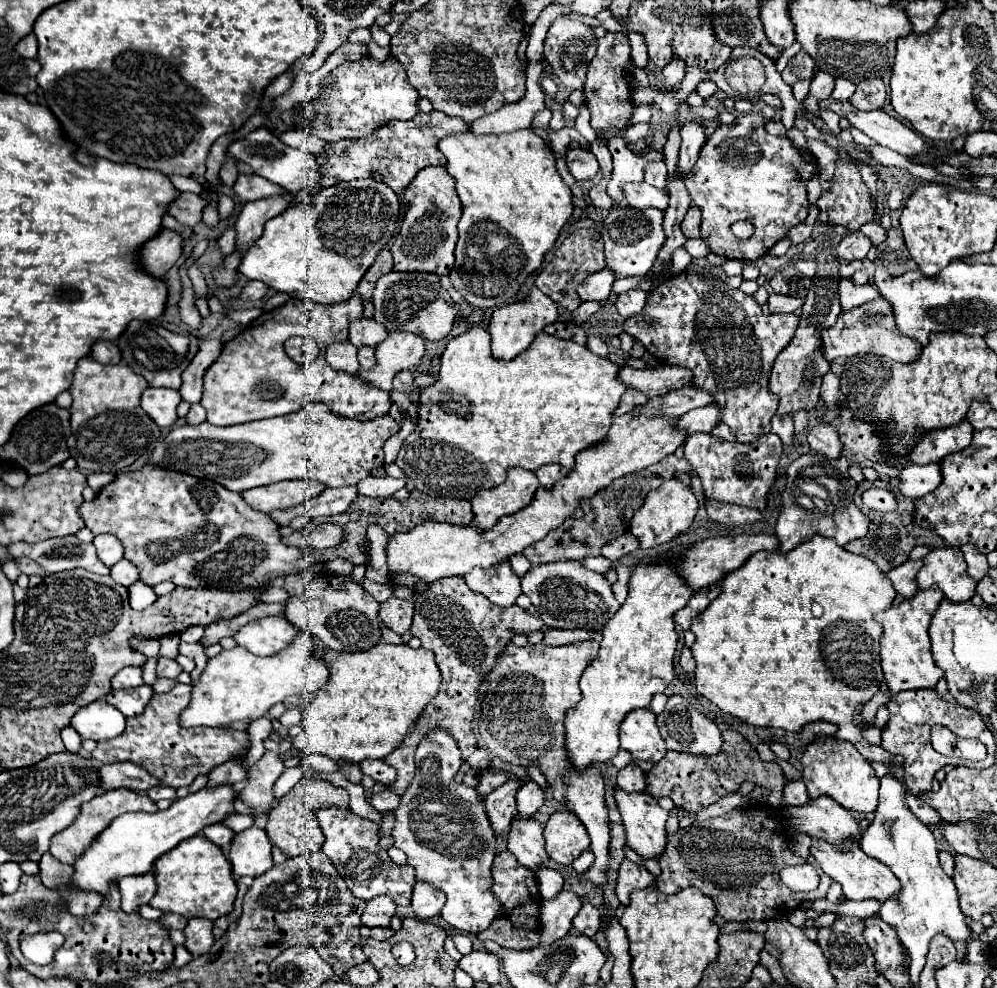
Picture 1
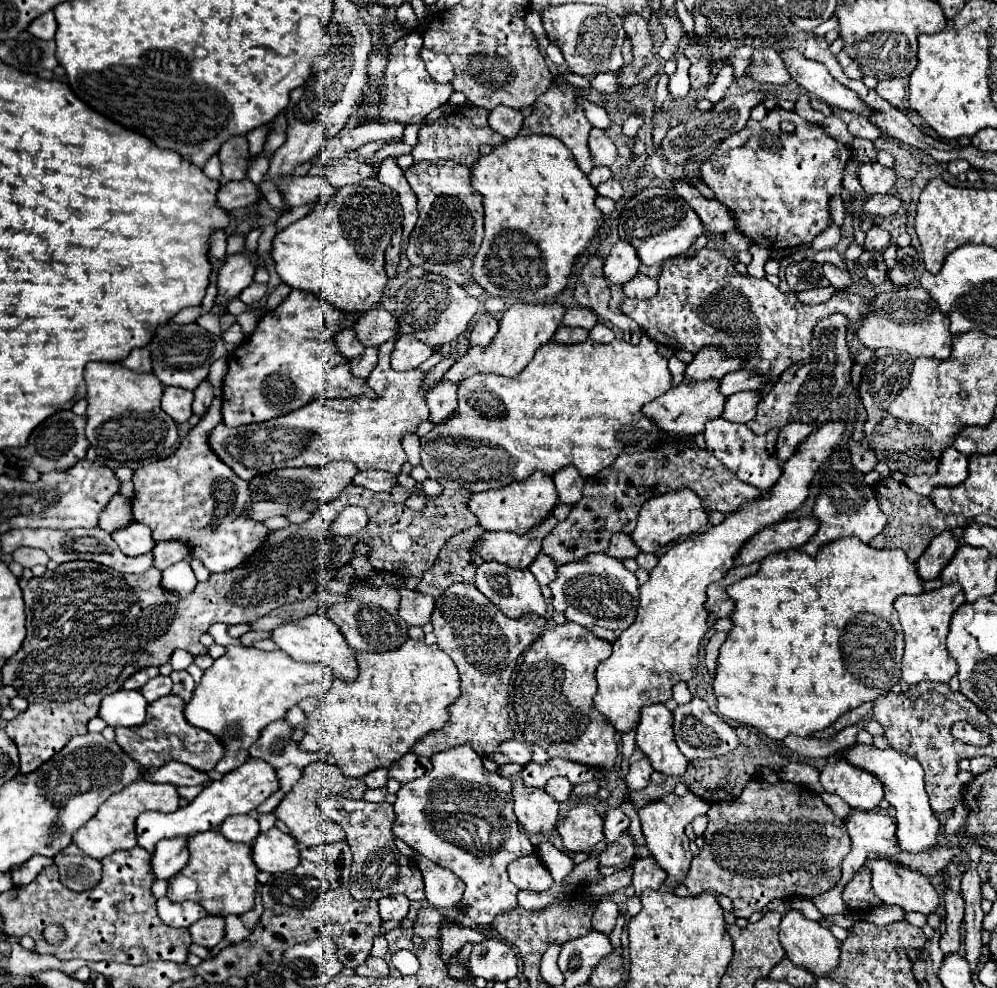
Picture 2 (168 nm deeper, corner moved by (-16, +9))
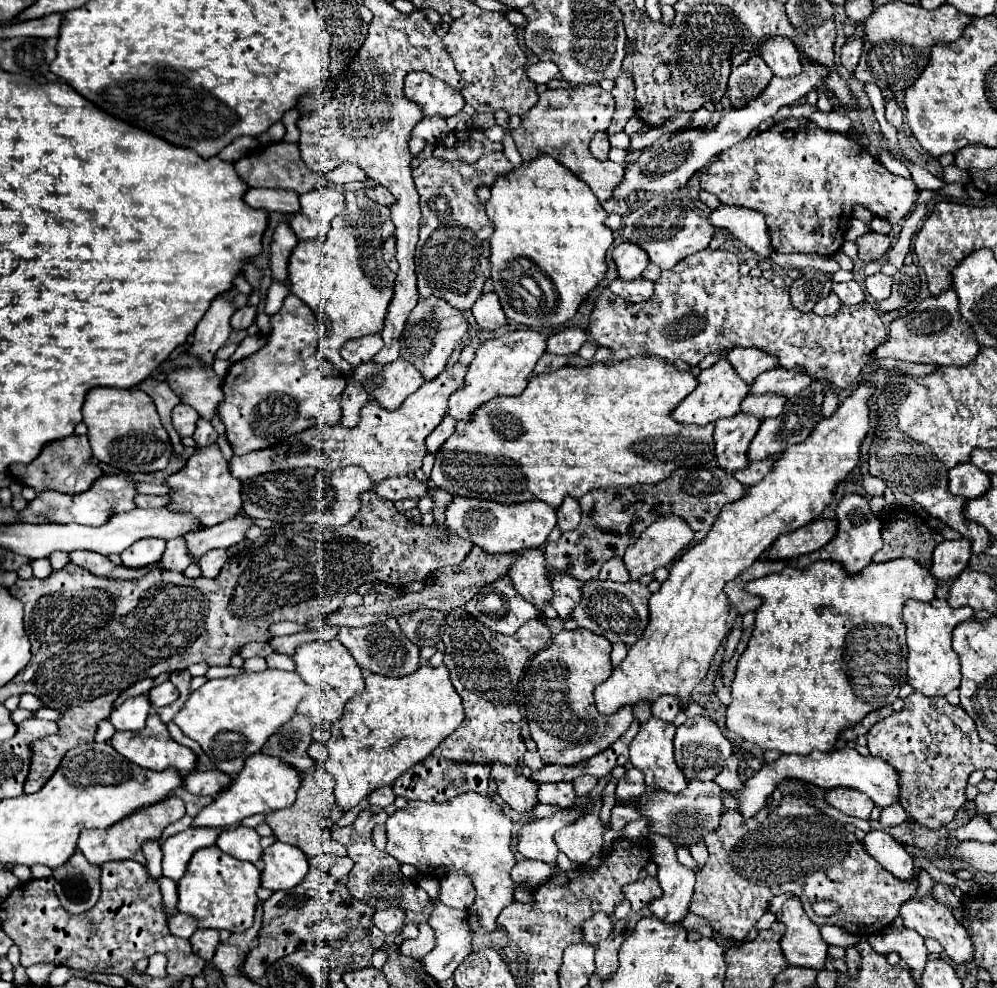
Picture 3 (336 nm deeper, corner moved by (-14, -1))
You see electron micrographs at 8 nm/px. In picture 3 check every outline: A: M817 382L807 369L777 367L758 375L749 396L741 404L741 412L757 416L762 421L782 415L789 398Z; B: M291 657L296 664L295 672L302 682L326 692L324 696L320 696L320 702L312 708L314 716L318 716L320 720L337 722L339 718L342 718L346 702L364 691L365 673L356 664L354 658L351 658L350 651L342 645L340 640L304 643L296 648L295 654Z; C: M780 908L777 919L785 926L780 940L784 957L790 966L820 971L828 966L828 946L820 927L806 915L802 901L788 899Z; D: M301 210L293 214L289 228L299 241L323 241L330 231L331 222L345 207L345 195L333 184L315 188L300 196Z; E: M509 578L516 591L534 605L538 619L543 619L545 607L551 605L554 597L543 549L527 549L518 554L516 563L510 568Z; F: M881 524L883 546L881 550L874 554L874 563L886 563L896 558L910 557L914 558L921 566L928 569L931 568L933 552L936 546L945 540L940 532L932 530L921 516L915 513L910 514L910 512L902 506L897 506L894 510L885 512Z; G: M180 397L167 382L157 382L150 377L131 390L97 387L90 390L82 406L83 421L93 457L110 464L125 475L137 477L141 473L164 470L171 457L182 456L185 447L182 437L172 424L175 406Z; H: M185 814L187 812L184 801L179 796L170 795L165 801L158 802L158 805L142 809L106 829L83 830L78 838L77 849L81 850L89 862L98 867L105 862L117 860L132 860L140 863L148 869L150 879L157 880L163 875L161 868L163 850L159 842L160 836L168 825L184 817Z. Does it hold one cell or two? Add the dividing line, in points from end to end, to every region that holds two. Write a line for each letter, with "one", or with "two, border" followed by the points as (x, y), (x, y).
A: two, border (749, 394), (774, 391), (782, 393), (788, 398)
B: one
C: one
D: one
E: one
F: one
G: two, border (137, 387), (142, 389), (155, 405), (161, 425), (169, 437), (173, 454)
H: two, border (158, 841), (148, 840), (142, 846), (146, 866)

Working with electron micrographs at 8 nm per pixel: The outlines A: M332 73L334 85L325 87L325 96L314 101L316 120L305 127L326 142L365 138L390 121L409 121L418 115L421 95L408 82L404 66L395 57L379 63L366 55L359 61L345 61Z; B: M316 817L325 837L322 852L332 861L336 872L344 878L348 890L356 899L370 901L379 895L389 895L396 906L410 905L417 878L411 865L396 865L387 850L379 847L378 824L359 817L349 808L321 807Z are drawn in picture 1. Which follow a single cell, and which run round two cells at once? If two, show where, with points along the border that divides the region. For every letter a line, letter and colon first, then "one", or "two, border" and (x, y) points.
A: one
B: one

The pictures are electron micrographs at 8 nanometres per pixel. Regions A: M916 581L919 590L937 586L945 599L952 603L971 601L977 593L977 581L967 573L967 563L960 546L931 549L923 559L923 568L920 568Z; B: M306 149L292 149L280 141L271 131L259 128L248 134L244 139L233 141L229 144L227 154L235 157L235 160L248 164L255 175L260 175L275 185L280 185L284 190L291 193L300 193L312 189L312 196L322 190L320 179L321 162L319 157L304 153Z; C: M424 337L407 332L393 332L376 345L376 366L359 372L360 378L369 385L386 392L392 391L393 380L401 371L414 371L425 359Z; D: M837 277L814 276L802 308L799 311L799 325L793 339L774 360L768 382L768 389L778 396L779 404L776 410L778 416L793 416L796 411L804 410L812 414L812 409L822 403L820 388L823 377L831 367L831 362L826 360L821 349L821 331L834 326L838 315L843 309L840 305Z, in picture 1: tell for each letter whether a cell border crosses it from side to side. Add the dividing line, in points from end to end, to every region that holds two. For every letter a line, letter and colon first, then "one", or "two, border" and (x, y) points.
A: one
B: one
C: one
D: one

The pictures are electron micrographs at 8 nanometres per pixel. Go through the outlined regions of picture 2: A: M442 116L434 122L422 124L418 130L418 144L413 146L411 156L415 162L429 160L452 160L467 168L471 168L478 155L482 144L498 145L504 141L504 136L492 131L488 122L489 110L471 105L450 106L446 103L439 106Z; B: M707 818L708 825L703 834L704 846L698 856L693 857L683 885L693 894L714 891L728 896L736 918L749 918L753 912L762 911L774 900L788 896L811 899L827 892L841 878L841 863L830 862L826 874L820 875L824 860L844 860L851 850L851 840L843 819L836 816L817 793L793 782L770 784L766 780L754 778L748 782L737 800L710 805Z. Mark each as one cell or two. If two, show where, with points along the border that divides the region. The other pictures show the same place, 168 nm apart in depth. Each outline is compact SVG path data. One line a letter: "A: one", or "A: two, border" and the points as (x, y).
A: one
B: one

